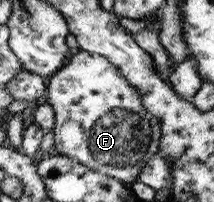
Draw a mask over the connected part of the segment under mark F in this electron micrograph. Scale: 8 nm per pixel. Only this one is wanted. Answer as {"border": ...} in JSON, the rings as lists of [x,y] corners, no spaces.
{"border":[[[80,49],[53,76],[47,78],[47,103],[54,109],[54,150],[60,156],[79,161],[88,169],[132,185],[144,165],[161,151],[161,125],[142,105],[141,93],[120,72],[117,65]]]}

